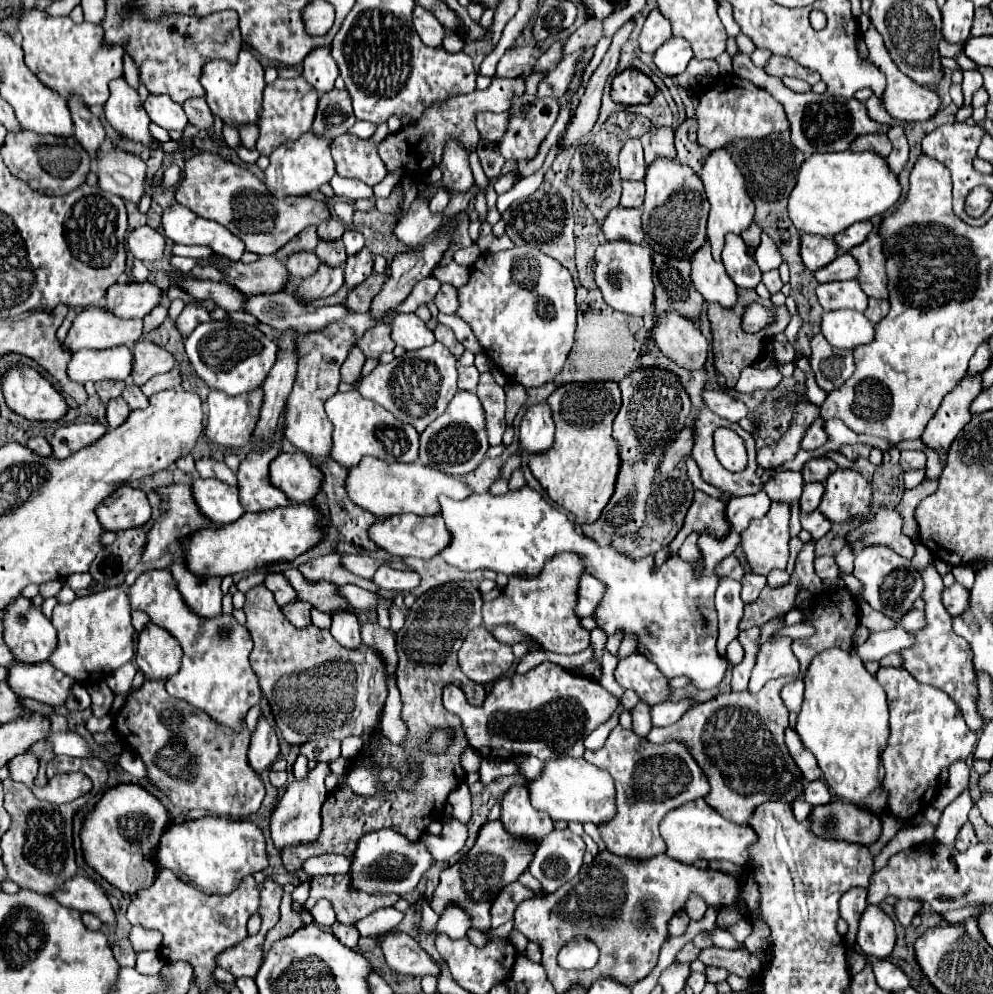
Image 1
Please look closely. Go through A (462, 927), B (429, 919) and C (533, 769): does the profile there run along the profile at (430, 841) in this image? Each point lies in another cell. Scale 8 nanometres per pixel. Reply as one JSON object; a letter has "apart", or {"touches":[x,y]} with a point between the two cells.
{"A":"apart","B":"apart","C":"apart"}

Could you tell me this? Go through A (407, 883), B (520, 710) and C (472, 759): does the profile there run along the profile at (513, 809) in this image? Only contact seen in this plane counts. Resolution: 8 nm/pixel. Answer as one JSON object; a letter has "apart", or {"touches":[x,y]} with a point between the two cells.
{"A":"apart","B":"apart","C":"apart"}

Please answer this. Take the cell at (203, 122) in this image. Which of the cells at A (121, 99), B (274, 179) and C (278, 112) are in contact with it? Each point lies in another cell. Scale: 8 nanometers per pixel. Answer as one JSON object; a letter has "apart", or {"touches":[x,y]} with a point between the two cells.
{"A":"apart","B":"apart","C":"apart"}

